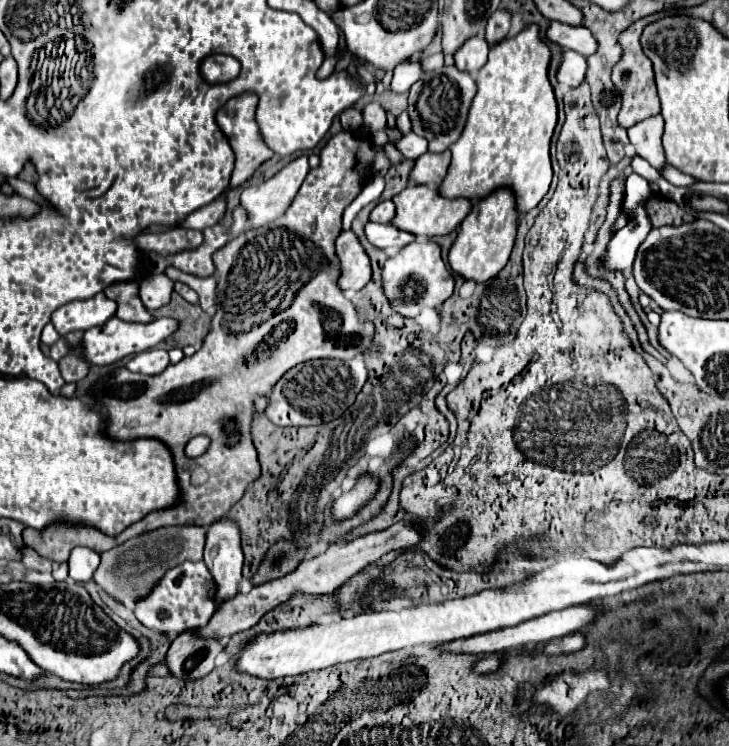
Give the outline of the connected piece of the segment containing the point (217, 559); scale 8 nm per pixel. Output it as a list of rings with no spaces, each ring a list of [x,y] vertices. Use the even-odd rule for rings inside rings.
[[[220,518],[208,526],[204,562],[218,586],[216,604],[236,596],[238,582],[242,578],[244,554],[240,544],[240,528],[234,520]]]

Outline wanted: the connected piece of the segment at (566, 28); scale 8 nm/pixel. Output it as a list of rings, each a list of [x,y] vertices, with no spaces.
[[[550,22],[548,30],[546,30],[546,38],[566,50],[574,50],[582,56],[590,56],[592,52],[596,52],[598,42],[594,40],[592,32],[584,26],[570,26],[570,24],[562,24],[562,22]]]

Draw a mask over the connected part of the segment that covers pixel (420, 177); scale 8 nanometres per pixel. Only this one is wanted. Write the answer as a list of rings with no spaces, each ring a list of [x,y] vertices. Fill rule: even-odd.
[[[446,150],[442,154],[426,152],[416,160],[414,168],[408,174],[408,182],[436,188],[440,184],[440,180],[446,176],[448,164],[450,164],[450,150]]]

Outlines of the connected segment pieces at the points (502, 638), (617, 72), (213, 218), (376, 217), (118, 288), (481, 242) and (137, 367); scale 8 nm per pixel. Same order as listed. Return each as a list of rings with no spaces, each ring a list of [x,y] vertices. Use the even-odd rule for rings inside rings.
[[[570,606],[570,608],[564,608],[564,610],[558,610],[558,612],[550,612],[546,616],[540,616],[540,618],[534,618],[530,622],[524,622],[524,624],[518,624],[518,626],[510,626],[510,628],[502,628],[502,630],[494,630],[494,632],[486,632],[486,634],[478,634],[478,636],[472,636],[472,638],[464,638],[464,640],[454,640],[446,646],[442,646],[444,650],[450,650],[450,652],[470,652],[470,654],[492,654],[492,652],[500,652],[500,650],[508,650],[508,648],[518,648],[518,646],[524,646],[524,644],[538,644],[538,642],[548,642],[552,638],[560,638],[560,636],[566,636],[566,632],[574,632],[578,630],[580,626],[592,622],[596,616],[596,612],[588,606]]]
[[[652,14],[652,16],[646,16],[646,18],[640,18],[636,20],[634,24],[630,24],[620,36],[618,36],[618,42],[622,46],[622,58],[618,64],[614,64],[612,68],[612,82],[614,82],[614,88],[618,90],[620,94],[620,100],[622,100],[622,108],[618,112],[618,124],[622,128],[630,128],[650,116],[656,116],[660,114],[660,104],[658,104],[658,94],[656,94],[656,84],[654,84],[654,72],[652,72],[652,64],[650,64],[650,58],[642,52],[642,46],[640,46],[640,34],[642,34],[642,28],[646,24],[650,24],[652,20],[660,18],[660,14]]]
[[[222,194],[212,204],[192,212],[180,226],[192,228],[192,230],[204,230],[204,228],[218,224],[218,220],[224,216],[224,212],[226,212],[226,202],[224,202],[224,194]]]
[[[392,200],[380,202],[380,204],[370,212],[370,220],[372,220],[372,222],[388,224],[392,218],[394,218],[394,202],[392,202]]]
[[[136,278],[134,282],[116,282],[104,290],[104,294],[118,304],[116,316],[126,322],[150,322],[152,314],[142,306],[138,296],[138,286],[143,278]]]
[[[500,188],[492,196],[474,202],[472,212],[460,224],[458,236],[448,252],[450,268],[464,280],[472,280],[476,284],[496,278],[500,270],[506,266],[508,256],[512,252],[516,236],[516,220],[518,214],[514,212],[514,194],[508,188]]]
[[[152,348],[152,350],[140,352],[134,358],[130,358],[126,362],[126,368],[130,372],[138,372],[138,374],[144,374],[144,376],[154,376],[154,374],[160,374],[168,364],[170,364],[168,352],[162,350],[162,348]]]

